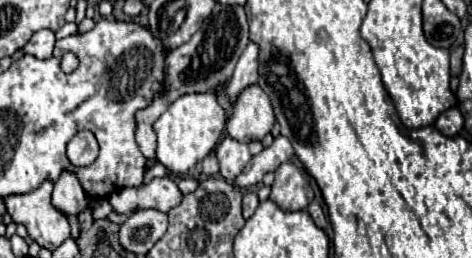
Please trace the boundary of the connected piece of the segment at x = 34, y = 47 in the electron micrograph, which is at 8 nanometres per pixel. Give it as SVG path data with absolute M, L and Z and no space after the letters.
M50 29L36 31L36 33L30 37L30 41L26 43L24 53L30 53L30 55L34 55L34 57L38 57L38 59L46 59L46 57L52 55L54 41L56 41L54 31L50 31Z

